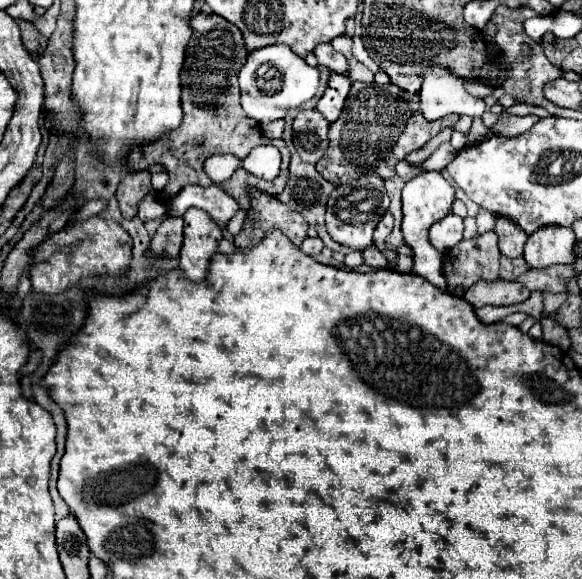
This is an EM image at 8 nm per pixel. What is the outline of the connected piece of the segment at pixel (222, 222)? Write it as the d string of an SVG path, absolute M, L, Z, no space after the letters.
M186 184L180 194L176 194L170 202L170 214L172 216L182 216L188 208L200 208L206 210L220 228L226 228L228 220L236 214L238 204L236 200L232 200L220 186L212 184L212 186L198 186L198 184Z

